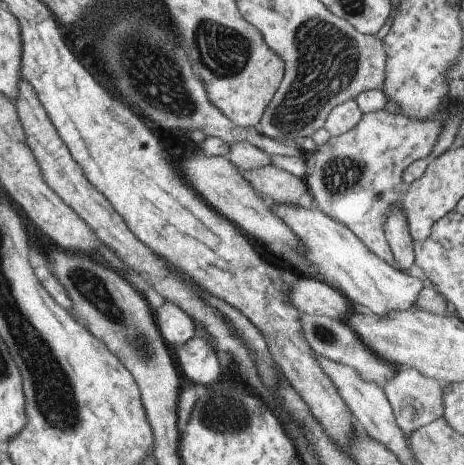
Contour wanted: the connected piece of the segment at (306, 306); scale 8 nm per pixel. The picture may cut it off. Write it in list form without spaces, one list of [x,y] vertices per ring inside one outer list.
[[[312,275],[297,277],[290,301],[299,313],[315,314],[341,322],[354,308],[341,292]]]

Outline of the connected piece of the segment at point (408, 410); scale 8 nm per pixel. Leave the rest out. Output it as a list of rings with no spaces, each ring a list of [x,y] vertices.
[[[406,366],[396,368],[392,377],[389,377],[381,387],[384,390],[387,402],[390,404],[395,422],[405,436],[417,427],[426,425],[428,422],[442,416],[443,384],[419,374],[412,368]]]

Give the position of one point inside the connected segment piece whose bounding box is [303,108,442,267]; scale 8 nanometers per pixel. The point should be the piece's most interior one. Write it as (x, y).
(355, 178)

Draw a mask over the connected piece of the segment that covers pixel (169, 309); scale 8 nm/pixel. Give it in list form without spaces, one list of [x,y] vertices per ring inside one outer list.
[[[165,300],[157,309],[157,322],[166,341],[177,349],[200,334],[194,318],[172,300]]]

